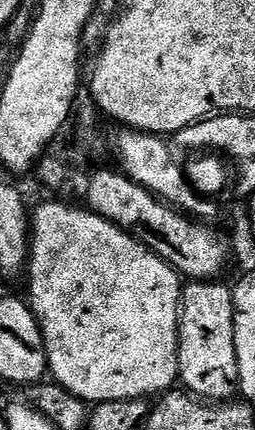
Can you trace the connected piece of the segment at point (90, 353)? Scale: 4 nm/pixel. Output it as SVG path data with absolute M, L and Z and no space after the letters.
M46 202L43 206L33 207L30 220L30 260L25 277L30 278L30 298L28 305L36 316L38 327L42 329L42 339L46 345L46 364L53 381L83 398L88 404L100 402L119 402L129 398L149 399L149 394L161 396L171 389L178 376L178 315L182 301L183 279L178 271L167 264L156 252L152 252L143 242L137 242L128 232L124 232L107 218L101 218L89 208L77 210L74 206L65 206L62 202Z

